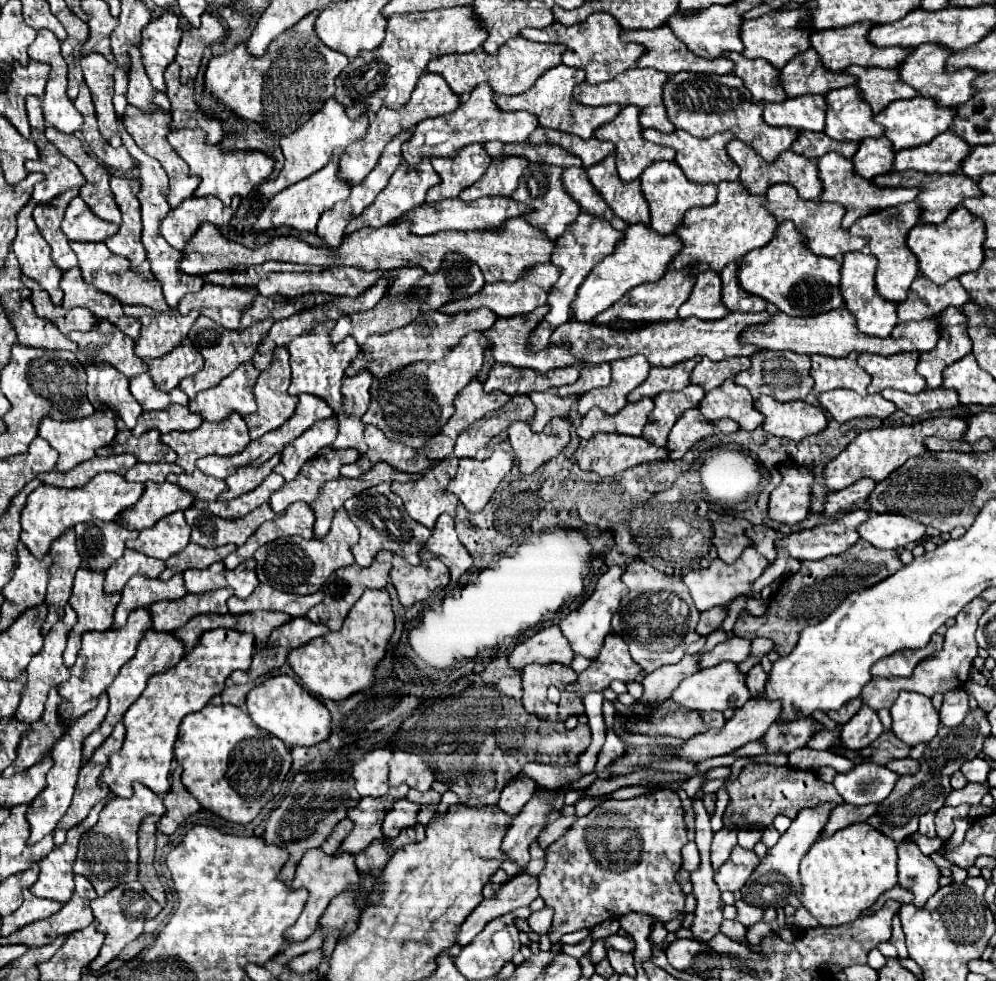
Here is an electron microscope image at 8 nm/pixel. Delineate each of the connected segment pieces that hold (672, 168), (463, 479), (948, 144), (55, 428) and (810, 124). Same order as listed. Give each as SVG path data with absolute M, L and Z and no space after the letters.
M656 161L656 165L650 165L640 175L642 195L648 201L650 207L650 227L660 235L674 233L676 225L682 221L684 213L692 207L708 207L716 201L716 187L714 185L694 185L686 179L686 175L678 169L674 161Z
M494 451L490 459L460 459L456 477L448 489L454 493L470 513L478 513L490 501L498 483L512 467L512 457L504 451Z
M946 131L926 145L902 149L894 157L894 171L922 171L922 173L956 173L972 147L958 135Z
M110 409L104 413L96 411L92 417L86 417L84 421L54 421L46 417L40 423L40 431L38 431L38 437L48 441L50 447L54 447L60 453L60 459L56 463L56 471L60 473L66 473L72 467L92 459L96 449L108 445L114 439L114 435L116 435L116 415Z
M824 95L794 97L764 107L764 121L770 127L794 127L798 131L822 131L824 115Z

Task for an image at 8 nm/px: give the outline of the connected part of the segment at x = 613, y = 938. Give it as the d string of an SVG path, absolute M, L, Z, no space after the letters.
M610 935L606 939L606 947L618 949L622 953L632 953L634 951L634 939L630 935Z

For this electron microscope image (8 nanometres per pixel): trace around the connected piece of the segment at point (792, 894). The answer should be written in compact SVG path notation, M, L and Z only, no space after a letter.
M818 805L816 809L802 809L798 813L798 817L792 821L790 829L780 835L778 843L772 849L768 849L766 857L760 861L760 865L752 871L752 877L746 881L746 885L742 889L742 899L748 905L762 907L762 909L768 909L768 907L778 909L778 907L786 907L786 905L792 905L796 909L800 907L800 875L798 875L800 861L802 861L804 853L808 853L810 845L816 839L820 839L824 825L828 823L828 817L834 807L836 805Z

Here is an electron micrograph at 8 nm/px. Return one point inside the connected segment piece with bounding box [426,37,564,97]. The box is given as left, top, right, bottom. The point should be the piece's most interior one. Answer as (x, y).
(518, 63)

